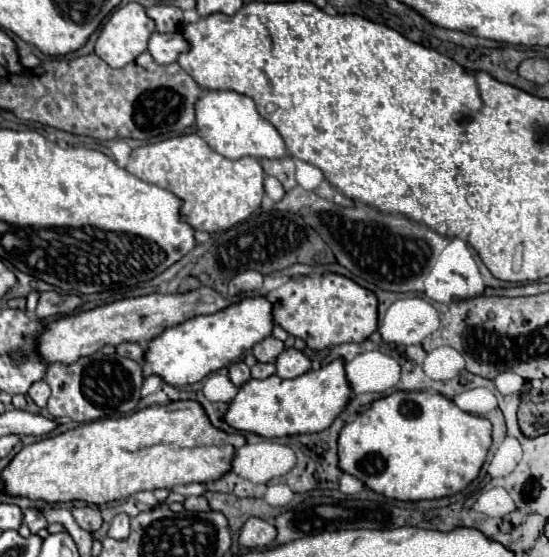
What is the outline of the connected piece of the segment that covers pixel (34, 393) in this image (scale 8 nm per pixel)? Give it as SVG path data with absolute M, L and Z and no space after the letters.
M44 380L34 382L34 384L30 386L30 390L28 390L28 396L36 402L36 406L46 408L46 400L48 400L48 396L50 396L50 388L48 388L48 384L46 384Z

